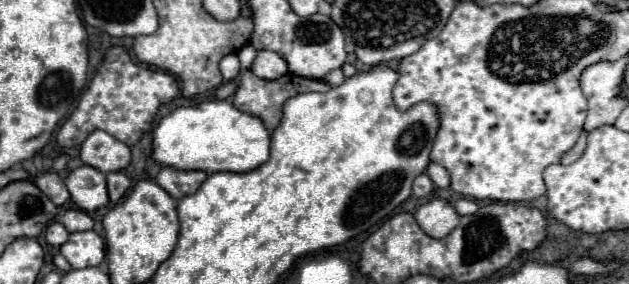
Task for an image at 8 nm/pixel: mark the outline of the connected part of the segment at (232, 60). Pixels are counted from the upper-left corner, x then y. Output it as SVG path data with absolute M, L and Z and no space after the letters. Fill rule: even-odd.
M234 53L226 55L220 61L220 73L222 73L224 81L232 81L232 79L238 77L238 73L240 73L240 61L238 61L238 57Z

